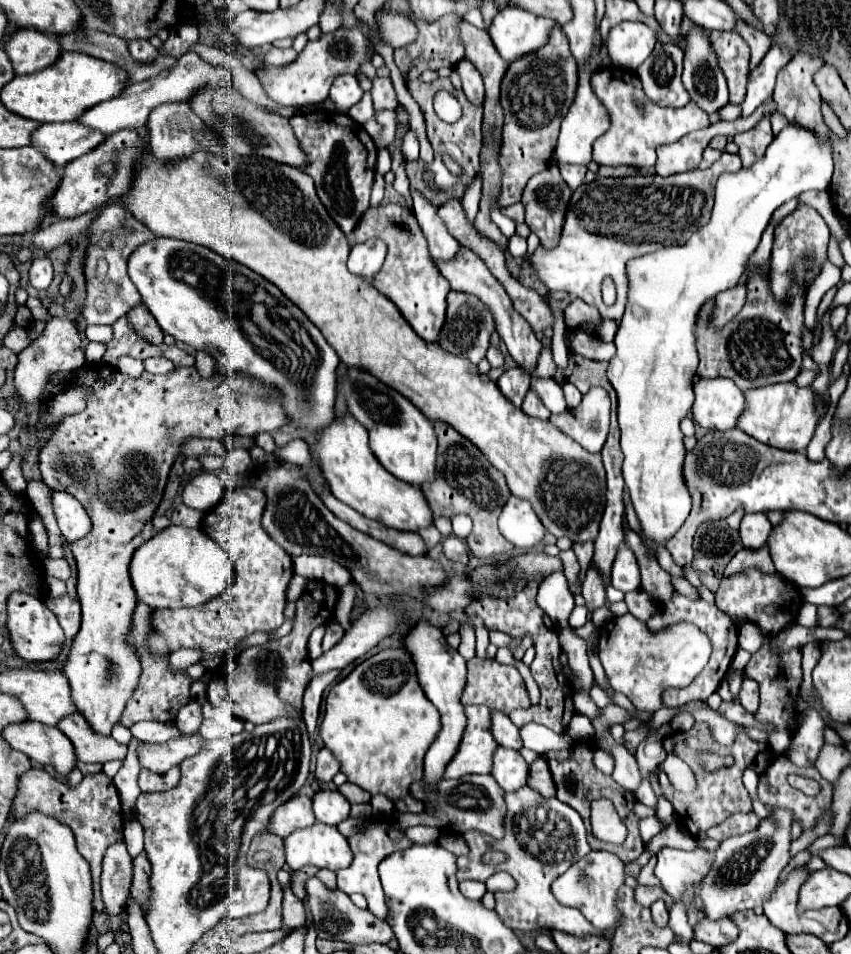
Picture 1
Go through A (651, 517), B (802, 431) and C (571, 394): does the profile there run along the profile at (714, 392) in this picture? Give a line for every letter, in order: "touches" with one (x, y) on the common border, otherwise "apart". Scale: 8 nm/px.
A: touches (693, 394)
B: touches (742, 410)
C: apart

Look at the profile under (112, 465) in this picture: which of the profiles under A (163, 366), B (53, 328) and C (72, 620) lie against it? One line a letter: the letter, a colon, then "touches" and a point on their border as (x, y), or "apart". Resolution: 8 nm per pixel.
A: touches (159, 374)
B: touches (79, 368)
C: touches (81, 617)

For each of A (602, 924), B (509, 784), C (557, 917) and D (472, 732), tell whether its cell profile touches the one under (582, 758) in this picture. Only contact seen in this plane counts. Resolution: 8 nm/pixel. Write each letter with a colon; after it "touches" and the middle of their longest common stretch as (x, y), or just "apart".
A: touches (610, 852)
B: apart
C: touches (569, 806)
D: apart

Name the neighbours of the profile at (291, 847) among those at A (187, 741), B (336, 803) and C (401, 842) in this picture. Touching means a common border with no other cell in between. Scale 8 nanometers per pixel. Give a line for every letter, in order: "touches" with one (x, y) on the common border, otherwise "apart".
A: apart
B: touches (326, 823)
C: touches (352, 856)

